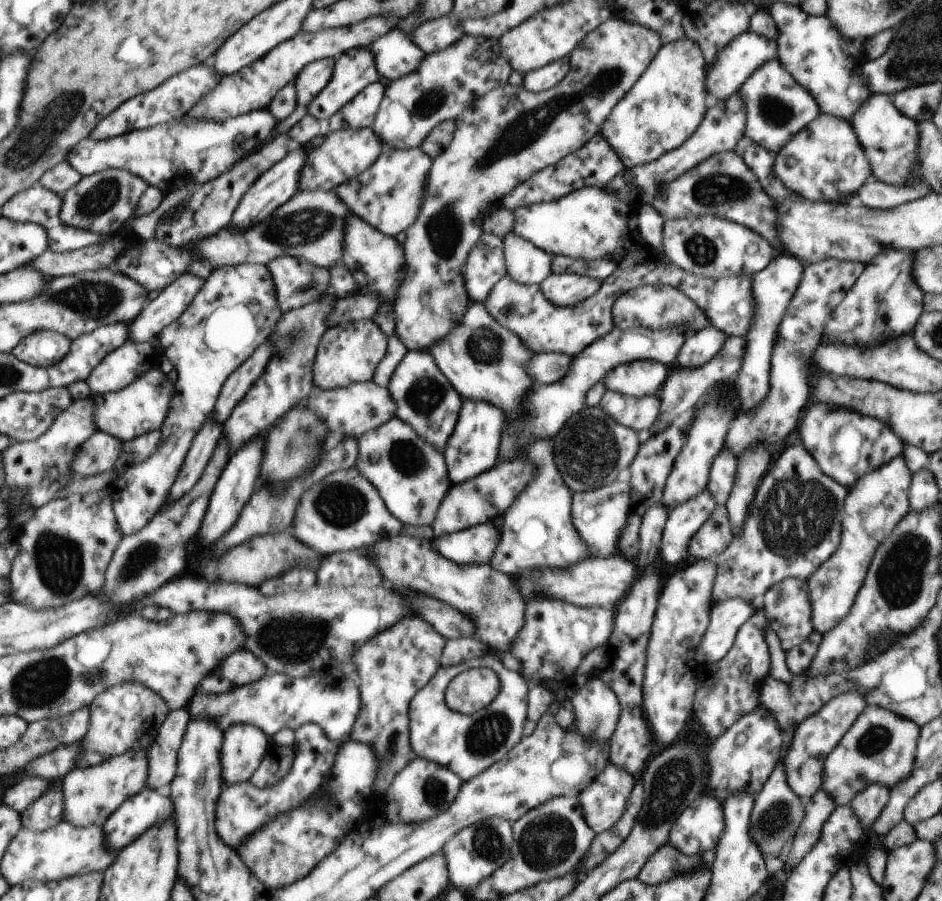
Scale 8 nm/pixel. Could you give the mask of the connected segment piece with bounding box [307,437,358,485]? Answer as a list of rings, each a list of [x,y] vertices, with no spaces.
[[[344,437],[331,450],[319,460],[318,466],[314,467],[307,485],[317,483],[329,474],[339,470],[346,470],[355,466],[358,458],[358,443],[355,437]]]

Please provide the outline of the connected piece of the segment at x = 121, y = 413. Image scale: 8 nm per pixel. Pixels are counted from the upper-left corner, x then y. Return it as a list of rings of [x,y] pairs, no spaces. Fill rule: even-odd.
[[[156,367],[150,369],[144,376],[138,377],[132,385],[120,392],[95,395],[94,420],[97,430],[117,438],[121,443],[133,441],[144,433],[160,430],[160,426],[169,416],[175,393],[175,384],[168,379],[167,374]]]

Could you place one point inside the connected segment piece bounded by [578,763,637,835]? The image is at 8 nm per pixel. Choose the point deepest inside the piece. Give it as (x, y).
(604, 801)

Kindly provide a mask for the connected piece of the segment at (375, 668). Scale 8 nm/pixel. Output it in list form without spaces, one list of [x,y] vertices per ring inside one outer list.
[[[408,617],[403,619],[398,624],[388,627],[384,632],[381,632],[379,635],[372,637],[366,644],[363,644],[361,647],[358,647],[358,650],[355,652],[356,656],[353,656],[355,666],[358,668],[356,674],[356,681],[359,685],[360,698],[361,698],[361,707],[354,721],[354,726],[352,727],[349,738],[352,741],[359,743],[366,743],[369,747],[373,748],[374,754],[377,756],[377,777],[375,778],[375,783],[373,784],[373,790],[376,795],[381,795],[384,797],[385,803],[387,802],[385,796],[387,795],[387,790],[390,788],[394,777],[412,760],[413,750],[411,747],[411,742],[409,741],[409,704],[414,695],[421,690],[423,686],[426,686],[427,682],[430,682],[430,679],[436,674],[436,671],[441,667],[441,656],[444,650],[447,638],[443,637],[429,622],[426,622],[420,617]]]

